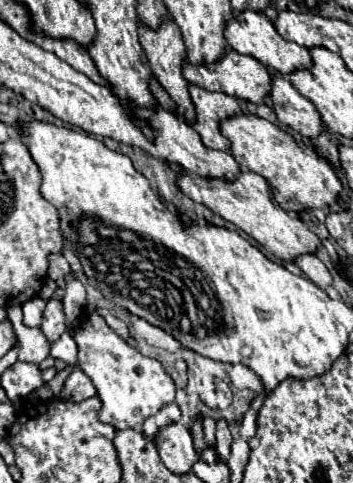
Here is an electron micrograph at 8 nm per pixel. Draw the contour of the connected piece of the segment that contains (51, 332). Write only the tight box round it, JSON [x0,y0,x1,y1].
[41,299,65,341]

